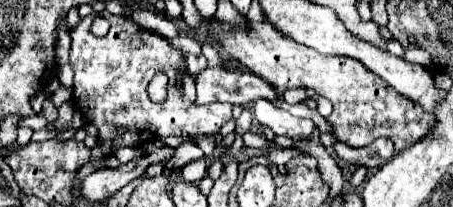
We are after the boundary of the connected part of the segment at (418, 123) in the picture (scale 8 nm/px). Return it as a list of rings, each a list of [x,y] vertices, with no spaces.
[[[212,23],[212,31],[230,57],[238,59],[252,73],[274,85],[278,95],[290,89],[312,87],[330,99],[334,111],[328,117],[328,123],[338,141],[348,147],[364,147],[378,137],[388,137],[394,141],[396,151],[404,151],[434,131],[432,125],[436,125],[436,121],[432,115],[428,115],[420,105],[416,107],[412,101],[406,101],[406,97],[396,93],[388,83],[352,57],[320,55],[306,45],[282,37],[270,23],[252,23],[250,31],[228,23]]]

